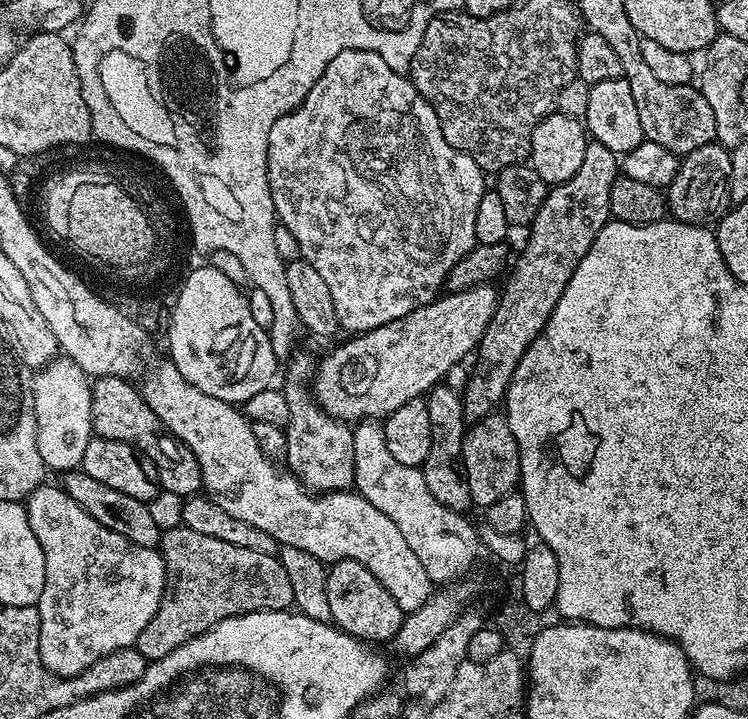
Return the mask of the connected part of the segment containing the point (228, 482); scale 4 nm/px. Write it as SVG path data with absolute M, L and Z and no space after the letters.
M171 362L160 364L142 383L144 400L158 414L160 421L174 433L180 443L190 446L194 458L200 467L203 480L203 491L209 500L213 500L226 514L239 518L242 522L250 522L250 526L258 526L265 534L276 539L277 545L294 546L298 550L306 550L306 554L314 554L314 558L323 560L325 565L337 564L339 560L353 560L362 562L390 595L404 613L418 610L424 604L420 600L420 578L427 578L427 574L420 574L422 562L410 550L406 538L402 538L398 526L378 510L378 506L370 506L366 498L355 490L347 492L326 492L313 494L277 461L272 460L258 446L258 438L254 438L252 421L244 415L237 405L222 402L222 398L210 398L210 394L202 394L198 386L186 382L182 374Z

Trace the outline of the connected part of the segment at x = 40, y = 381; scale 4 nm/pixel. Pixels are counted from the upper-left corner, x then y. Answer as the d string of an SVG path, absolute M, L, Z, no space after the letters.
M67 358L51 360L46 367L39 369L31 381L34 394L34 414L36 415L36 441L38 454L42 454L45 469L52 468L57 474L63 474L80 468L82 454L86 454L86 446L92 441L92 384L90 377L74 361Z

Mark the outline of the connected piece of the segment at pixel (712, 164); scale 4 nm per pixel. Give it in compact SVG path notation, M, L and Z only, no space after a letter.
M715 142L698 146L689 156L683 157L674 182L668 185L668 216L683 224L712 226L723 218L730 207L730 158L729 149Z

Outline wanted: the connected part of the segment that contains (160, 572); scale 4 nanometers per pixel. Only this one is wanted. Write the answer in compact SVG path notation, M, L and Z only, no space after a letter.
M51 482L39 484L28 495L26 507L30 530L34 530L46 558L46 582L42 582L42 598L34 606L40 611L40 657L56 676L77 676L94 662L135 645L164 597L164 558L157 549L134 546L130 538L106 530L102 522L94 522L74 498L64 493L63 487L55 488Z

